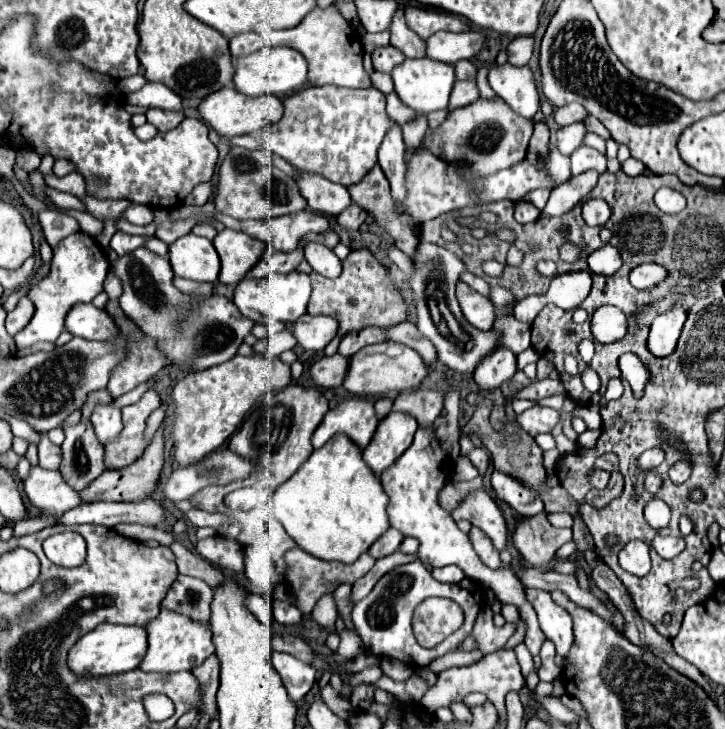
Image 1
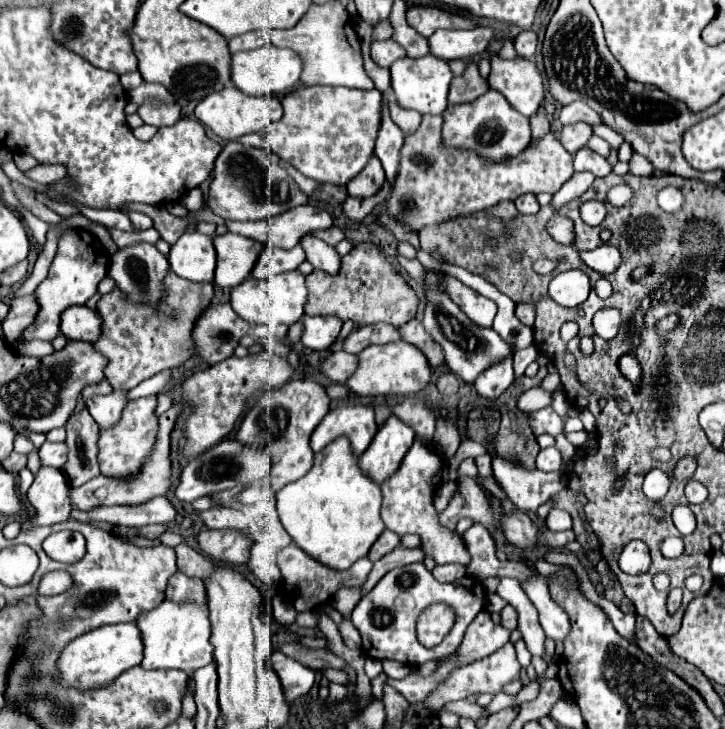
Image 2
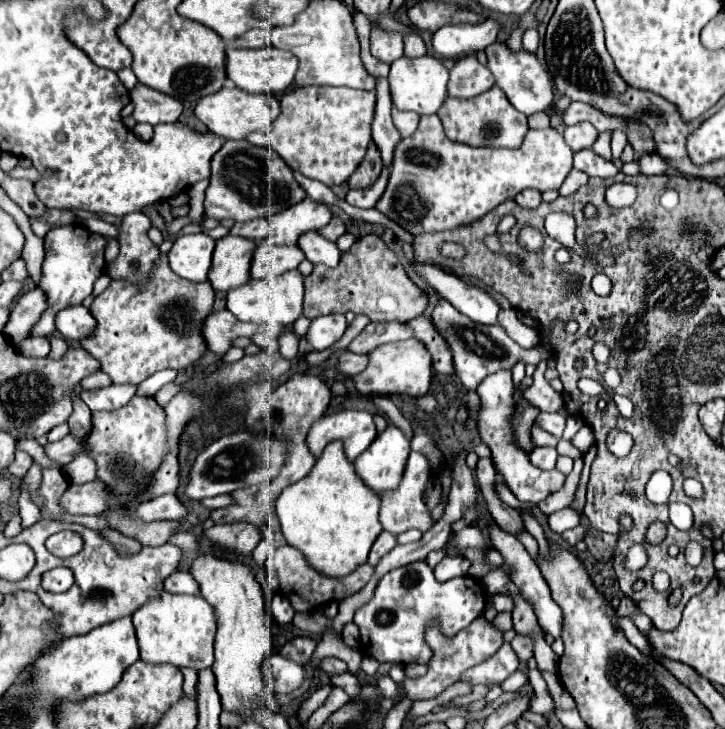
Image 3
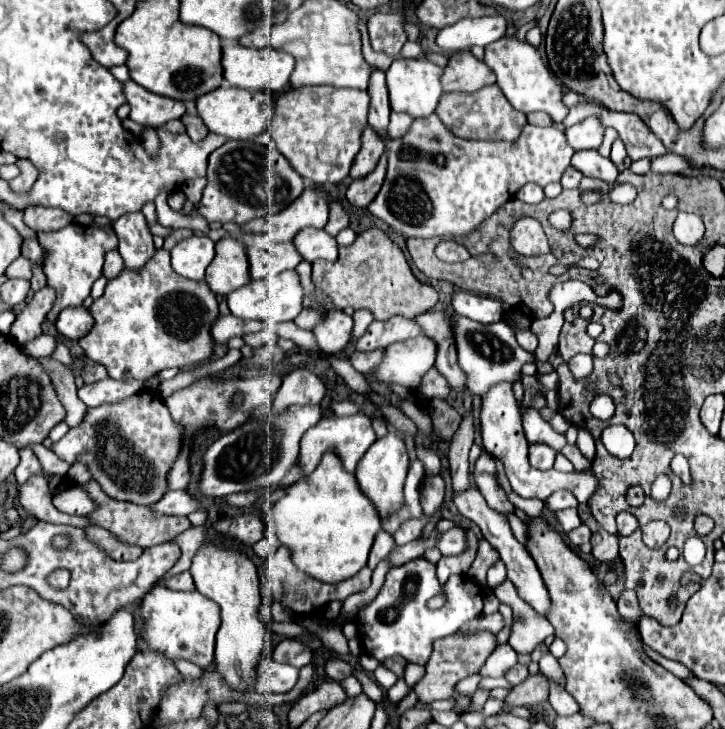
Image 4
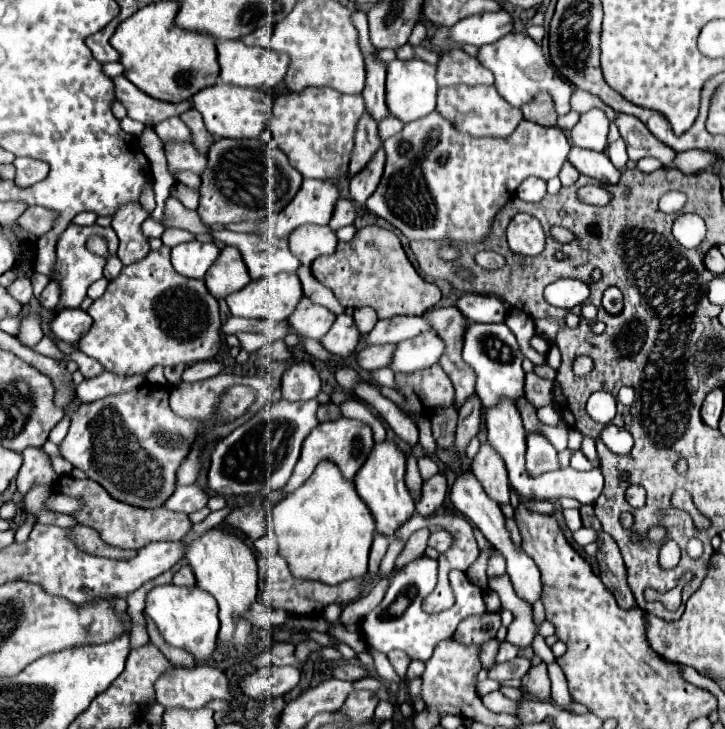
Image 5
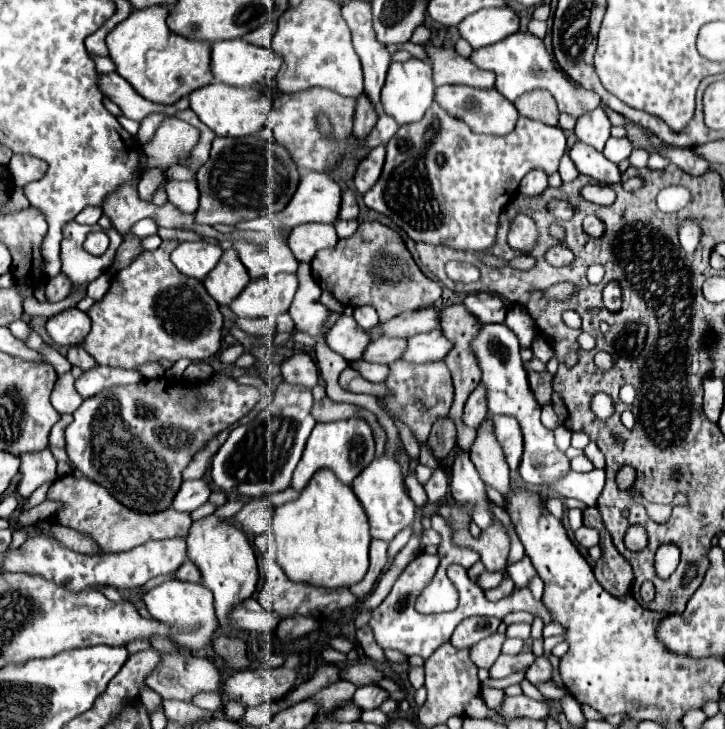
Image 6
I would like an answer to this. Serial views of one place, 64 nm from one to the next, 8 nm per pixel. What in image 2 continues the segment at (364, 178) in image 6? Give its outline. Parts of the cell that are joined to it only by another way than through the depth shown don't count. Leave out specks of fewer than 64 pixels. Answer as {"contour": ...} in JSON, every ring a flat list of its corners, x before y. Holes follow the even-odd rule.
{"contour":[[386,180,382,192,376,194,376,196,370,196,368,200,356,200,354,196,348,196,348,200,344,202,342,210,344,210,344,214,346,214,352,222,362,222,376,206,380,206,380,204,384,202,384,198,388,198,388,194,390,194,390,184,388,184,388,180]]}

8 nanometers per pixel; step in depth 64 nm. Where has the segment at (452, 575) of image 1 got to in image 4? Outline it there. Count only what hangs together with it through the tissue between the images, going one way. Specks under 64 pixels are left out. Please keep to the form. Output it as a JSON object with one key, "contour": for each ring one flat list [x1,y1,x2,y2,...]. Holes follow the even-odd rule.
{"contour":[[466,529,467,542,470,548,460,556,442,556,438,562,438,580,444,584,450,574,467,574,474,562,478,548,478,539,471,529]]}

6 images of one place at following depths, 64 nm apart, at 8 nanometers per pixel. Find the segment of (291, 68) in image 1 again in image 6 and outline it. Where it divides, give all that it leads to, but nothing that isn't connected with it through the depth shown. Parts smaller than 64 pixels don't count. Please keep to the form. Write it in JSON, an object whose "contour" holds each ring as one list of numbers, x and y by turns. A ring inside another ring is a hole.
{"contour":[[242,38,236,40,222,40,222,42,214,42,210,46,210,70,212,76,228,86,254,86,256,82,264,82,270,80,278,74,280,66,282,66,282,58,262,46,254,46,244,42]]}

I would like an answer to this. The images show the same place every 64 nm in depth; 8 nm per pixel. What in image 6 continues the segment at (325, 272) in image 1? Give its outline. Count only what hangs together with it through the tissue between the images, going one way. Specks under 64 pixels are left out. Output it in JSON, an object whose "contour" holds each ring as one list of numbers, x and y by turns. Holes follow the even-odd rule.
{"contour":[[300,224,288,236,288,246,298,260,310,262,322,248,334,248,338,242,332,224]]}

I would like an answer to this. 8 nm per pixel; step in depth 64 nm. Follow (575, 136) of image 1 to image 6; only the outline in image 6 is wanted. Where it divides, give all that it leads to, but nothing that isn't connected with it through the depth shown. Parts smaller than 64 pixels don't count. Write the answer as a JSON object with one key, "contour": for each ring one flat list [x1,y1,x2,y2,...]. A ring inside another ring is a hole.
{"contour":[[598,106,594,112,578,118,576,136,578,136,580,142,590,144,596,150,602,150,606,140,610,138,610,128,612,128,612,124,606,116,606,110,602,106]]}

